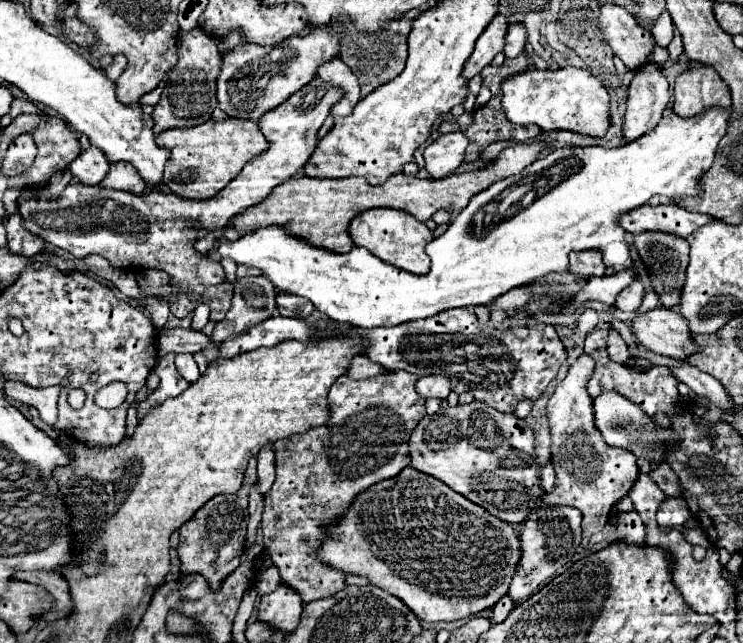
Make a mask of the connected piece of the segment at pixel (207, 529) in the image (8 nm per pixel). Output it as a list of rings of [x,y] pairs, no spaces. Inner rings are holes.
[[[252,457],[246,469],[246,477],[242,489],[234,495],[218,495],[212,497],[206,505],[202,505],[194,519],[186,521],[180,527],[180,545],[176,547],[180,559],[182,575],[202,575],[208,581],[212,591],[218,591],[222,581],[234,573],[240,565],[240,557],[244,553],[244,537],[246,537],[246,509],[248,509],[248,493],[250,485],[256,483],[256,459]]]

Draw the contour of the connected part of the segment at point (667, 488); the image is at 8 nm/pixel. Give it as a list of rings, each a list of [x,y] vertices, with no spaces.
[[[662,463],[652,469],[652,481],[664,491],[666,497],[682,497],[682,487],[678,485],[678,475],[670,469],[668,463]]]

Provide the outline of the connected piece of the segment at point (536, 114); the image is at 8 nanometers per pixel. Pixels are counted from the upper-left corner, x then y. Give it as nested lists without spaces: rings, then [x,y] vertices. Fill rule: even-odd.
[[[576,67],[558,71],[530,69],[502,83],[502,109],[516,125],[538,125],[542,131],[574,131],[590,137],[604,137],[610,127],[608,89],[590,73]]]

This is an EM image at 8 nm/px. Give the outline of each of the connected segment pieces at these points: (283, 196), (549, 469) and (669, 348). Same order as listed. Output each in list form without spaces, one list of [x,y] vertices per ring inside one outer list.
[[[528,141],[528,143],[516,143],[510,149],[504,149],[500,157],[494,163],[484,165],[484,169],[478,169],[474,173],[462,173],[462,175],[448,175],[444,179],[418,179],[410,175],[394,175],[382,185],[370,185],[364,177],[350,177],[350,179],[310,179],[304,175],[292,177],[290,181],[278,185],[274,193],[262,203],[256,205],[254,209],[246,209],[246,213],[240,213],[234,217],[228,227],[234,227],[240,235],[254,233],[262,227],[278,225],[284,227],[290,235],[310,241],[314,247],[322,247],[326,251],[334,253],[348,253],[354,243],[348,235],[348,221],[356,217],[356,213],[362,213],[370,207],[392,207],[392,209],[402,209],[410,215],[414,215],[418,221],[426,223],[438,209],[450,211],[450,213],[460,213],[474,195],[480,191],[488,189],[494,181],[518,175],[524,167],[534,163],[538,153],[544,149],[544,143],[538,141]]]
[[[548,461],[548,463],[544,465],[544,469],[540,471],[540,477],[542,477],[542,489],[544,489],[544,491],[550,491],[550,489],[554,487],[554,479],[556,479],[554,467],[552,467],[550,461]]]
[[[656,307],[646,315],[638,315],[632,321],[632,331],[640,345],[656,355],[686,361],[690,355],[700,351],[690,335],[688,321],[674,309]]]

